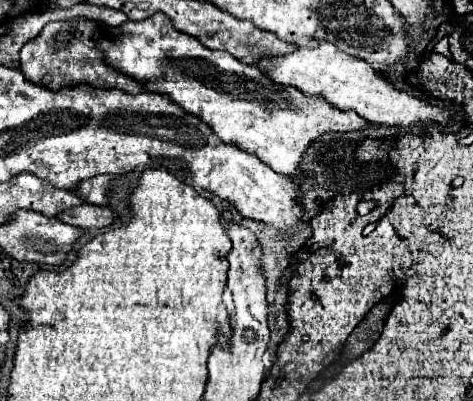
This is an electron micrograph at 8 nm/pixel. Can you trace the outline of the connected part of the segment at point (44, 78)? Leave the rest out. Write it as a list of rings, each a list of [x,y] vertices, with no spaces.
[[[58,22],[46,24],[40,36],[26,42],[20,50],[22,74],[26,76],[26,80],[54,92],[60,88],[72,88],[76,84],[88,84],[92,88],[118,88],[128,94],[140,94],[142,88],[136,80],[130,80],[128,76],[122,76],[120,72],[114,72],[112,68],[106,68],[106,64],[102,64],[102,56],[94,52],[94,42],[90,40],[90,32],[94,32],[94,28],[96,24],[82,24],[82,28],[74,32],[74,40],[70,40],[70,44],[62,52],[50,52],[50,36],[58,32]]]

